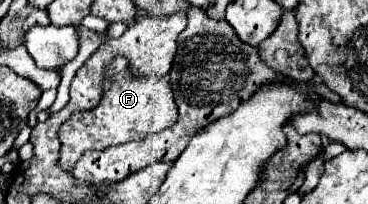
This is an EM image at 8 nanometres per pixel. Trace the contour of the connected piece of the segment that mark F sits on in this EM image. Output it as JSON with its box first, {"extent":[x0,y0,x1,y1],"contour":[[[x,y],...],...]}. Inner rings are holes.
{"extent":[59,56,177,172],"contour":[[[115,56],[103,72],[103,98],[101,102],[85,112],[75,112],[59,128],[59,166],[71,172],[77,160],[87,150],[105,150],[109,146],[119,146],[131,140],[143,140],[177,122],[177,104],[173,100],[173,90],[169,76],[163,78],[141,78],[131,74],[129,62],[123,56]]]}

